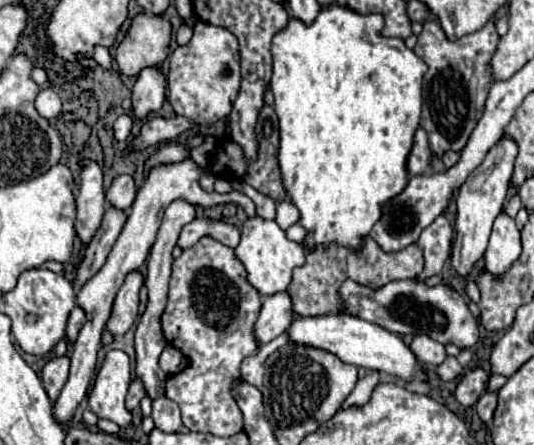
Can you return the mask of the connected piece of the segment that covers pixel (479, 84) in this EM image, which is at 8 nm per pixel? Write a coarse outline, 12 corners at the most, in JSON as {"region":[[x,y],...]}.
{"region":[[494,21],[448,41],[424,23],[420,125],[436,157],[466,147],[494,83]]}

